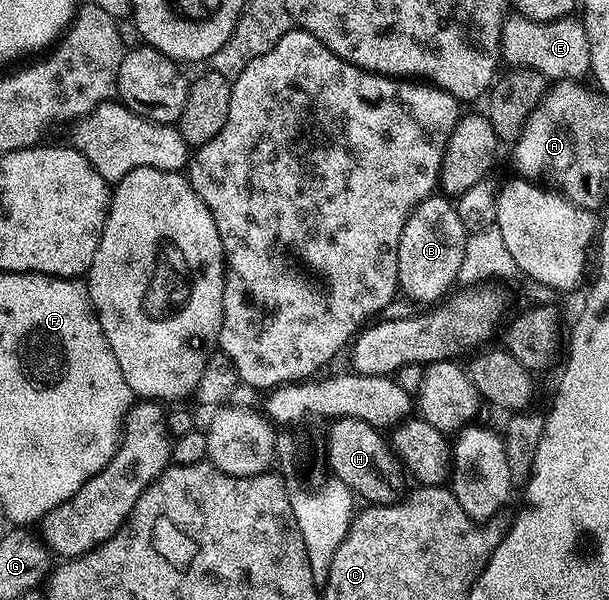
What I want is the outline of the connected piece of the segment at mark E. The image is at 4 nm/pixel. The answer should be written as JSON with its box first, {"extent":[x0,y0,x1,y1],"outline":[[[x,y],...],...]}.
{"extent":[501,16,591,80],"outline":[[[521,16],[507,17],[502,26],[501,61],[510,68],[540,72],[547,80],[581,79],[591,73],[586,27],[574,16],[556,19],[554,22],[533,22]]]}

